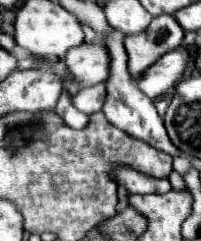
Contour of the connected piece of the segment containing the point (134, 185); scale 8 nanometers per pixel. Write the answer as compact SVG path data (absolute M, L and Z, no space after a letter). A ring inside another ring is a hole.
M119 171L115 179L119 185L125 185L129 193L167 193L171 191L171 183L167 177L147 179L143 175L135 175L135 171Z

